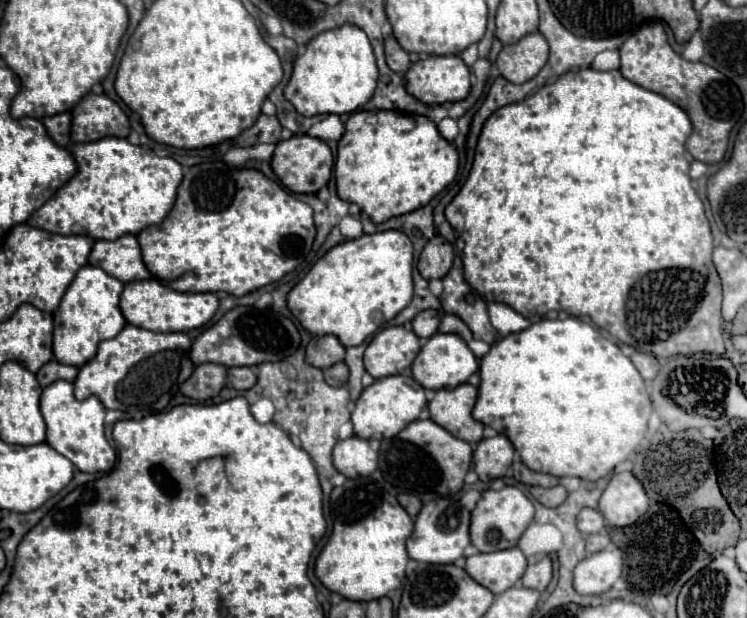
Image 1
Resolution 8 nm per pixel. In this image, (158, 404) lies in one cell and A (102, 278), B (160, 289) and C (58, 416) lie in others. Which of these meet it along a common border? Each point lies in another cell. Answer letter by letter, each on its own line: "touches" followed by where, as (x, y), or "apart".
A: touches (100, 342)
B: touches (155, 331)
C: touches (87, 397)

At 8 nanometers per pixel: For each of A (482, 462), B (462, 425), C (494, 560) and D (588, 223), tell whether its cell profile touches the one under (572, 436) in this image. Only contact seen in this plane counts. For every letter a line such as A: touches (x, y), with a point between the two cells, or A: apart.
A: touches (508, 439)
B: touches (473, 407)
C: apart
D: touches (575, 316)

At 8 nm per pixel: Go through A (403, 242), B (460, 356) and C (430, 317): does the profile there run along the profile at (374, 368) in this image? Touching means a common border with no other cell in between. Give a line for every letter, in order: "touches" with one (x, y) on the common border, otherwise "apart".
A: touches (381, 328)
B: touches (415, 357)
C: touches (415, 334)

